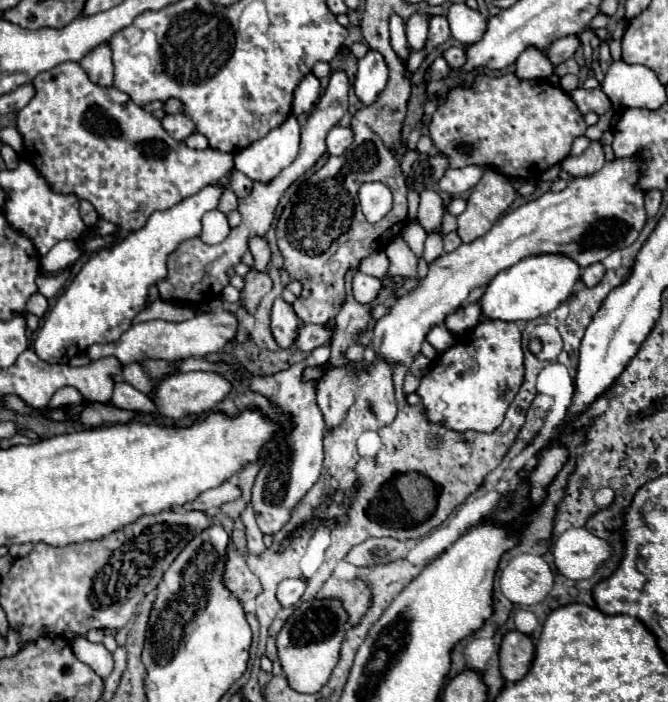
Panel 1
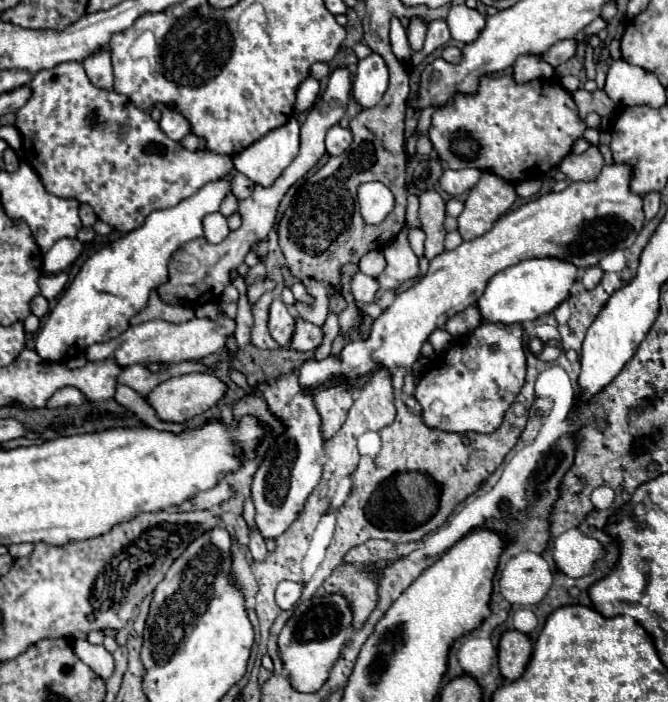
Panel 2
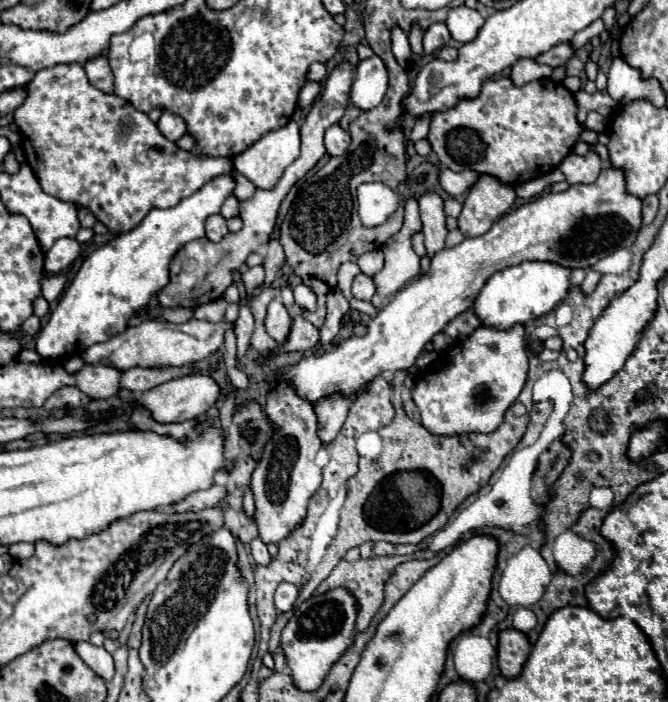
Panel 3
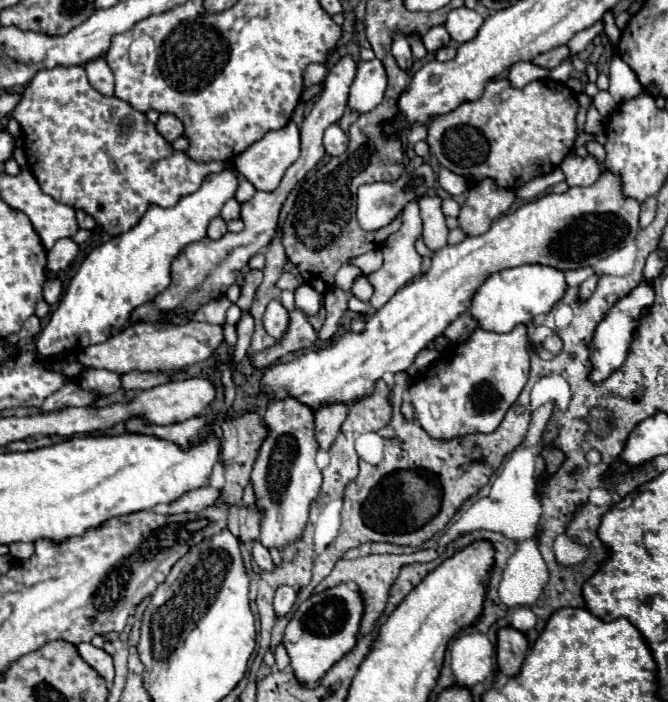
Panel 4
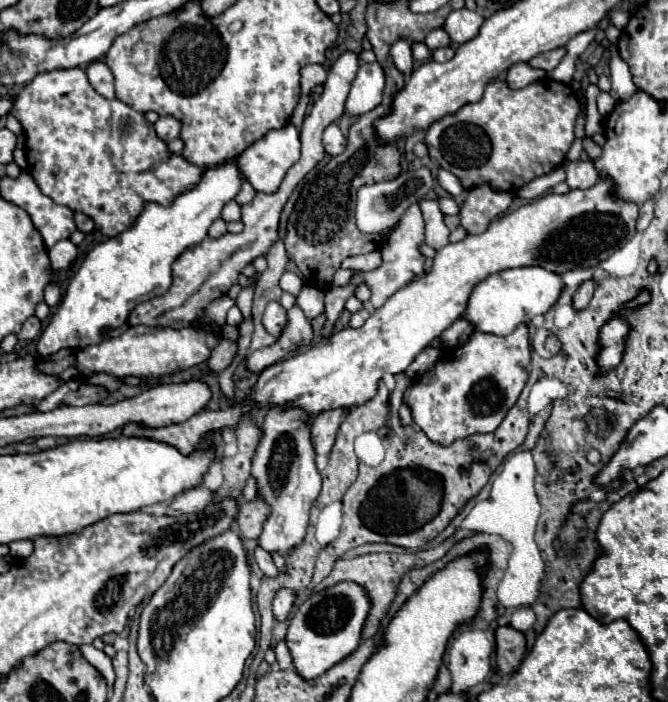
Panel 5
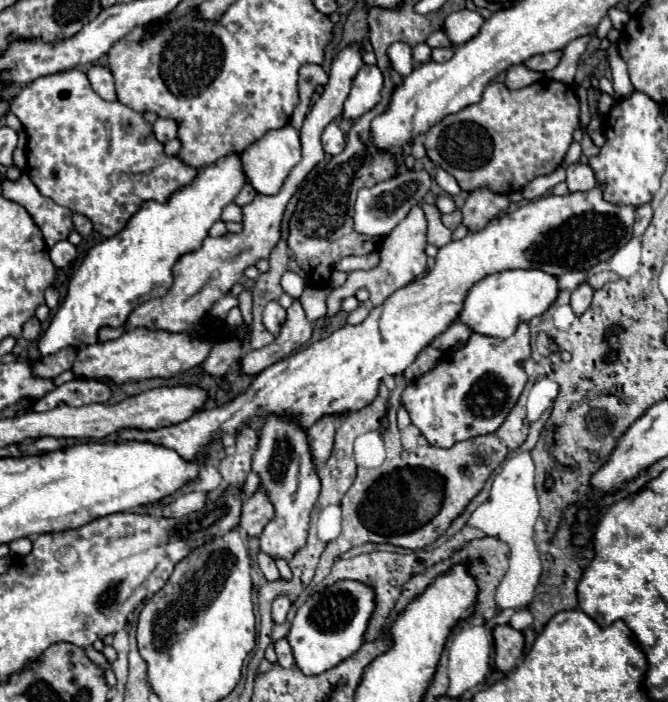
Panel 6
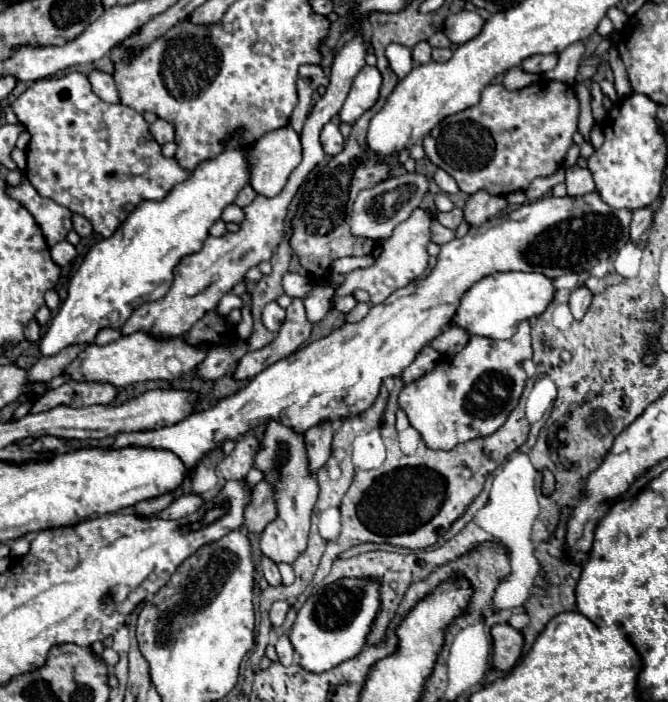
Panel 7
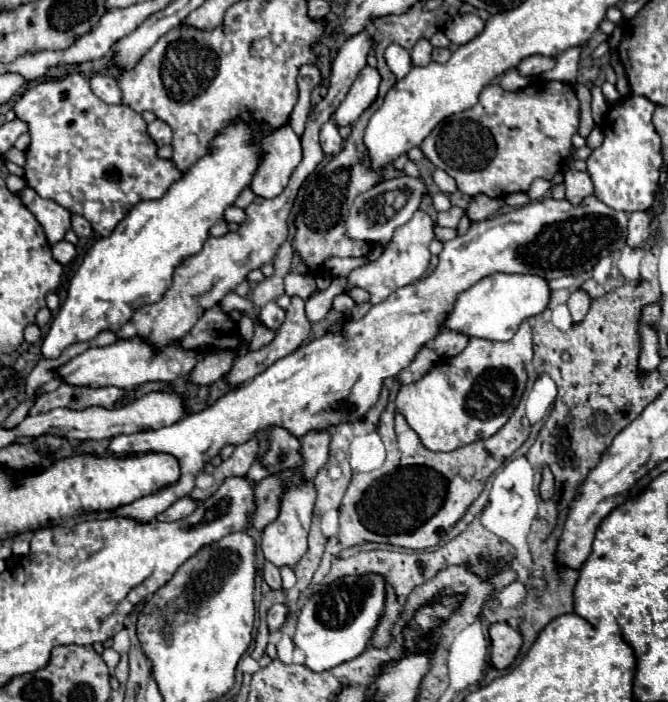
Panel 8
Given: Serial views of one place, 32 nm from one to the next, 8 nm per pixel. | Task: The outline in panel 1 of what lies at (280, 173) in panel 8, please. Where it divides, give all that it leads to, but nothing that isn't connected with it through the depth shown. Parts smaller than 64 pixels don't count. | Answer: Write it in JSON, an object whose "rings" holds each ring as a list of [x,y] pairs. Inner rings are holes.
{"rings":[[[290,116],[280,128],[274,128],[264,138],[234,154],[234,168],[250,180],[268,184],[274,180],[298,154],[300,126],[296,116]]]}

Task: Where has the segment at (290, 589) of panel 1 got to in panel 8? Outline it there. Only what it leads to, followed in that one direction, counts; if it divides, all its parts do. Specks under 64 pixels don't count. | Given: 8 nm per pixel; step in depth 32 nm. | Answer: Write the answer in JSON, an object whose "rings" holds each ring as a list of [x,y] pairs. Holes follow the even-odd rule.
{"rings":[[[274,604],[270,610],[268,610],[268,616],[266,616],[266,622],[268,622],[268,630],[270,632],[276,632],[286,620],[286,606],[284,604]]]}

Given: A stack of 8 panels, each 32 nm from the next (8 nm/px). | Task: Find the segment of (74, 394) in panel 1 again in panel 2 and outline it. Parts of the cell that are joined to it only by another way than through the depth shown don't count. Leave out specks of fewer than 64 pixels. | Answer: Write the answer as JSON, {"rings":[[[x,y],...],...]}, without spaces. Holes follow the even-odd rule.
{"rings":[[[64,386],[60,388],[48,402],[46,408],[62,408],[62,406],[80,406],[86,402],[86,396],[74,388],[74,386]]]}

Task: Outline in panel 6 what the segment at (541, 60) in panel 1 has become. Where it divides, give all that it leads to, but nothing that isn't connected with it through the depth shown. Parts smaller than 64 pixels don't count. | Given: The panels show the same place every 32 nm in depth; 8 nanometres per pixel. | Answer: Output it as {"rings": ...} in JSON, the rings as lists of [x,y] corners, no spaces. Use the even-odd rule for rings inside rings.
{"rings":[[[518,64],[516,68],[510,68],[510,70],[506,72],[504,84],[506,84],[510,90],[518,90],[518,88],[524,88],[524,86],[528,86],[528,84],[534,84],[534,82],[538,82],[538,80],[542,80],[542,78],[544,78],[544,74],[532,72],[532,70],[524,68],[524,64]]]}

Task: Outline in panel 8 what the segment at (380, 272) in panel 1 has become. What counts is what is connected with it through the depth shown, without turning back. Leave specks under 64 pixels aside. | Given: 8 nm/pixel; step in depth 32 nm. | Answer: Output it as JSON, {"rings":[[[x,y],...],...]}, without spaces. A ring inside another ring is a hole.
{"rings":[[[332,256],[324,262],[324,268],[332,276],[338,276],[338,274],[350,274],[360,264],[366,264],[366,260],[364,258],[338,258],[338,256]]]}

